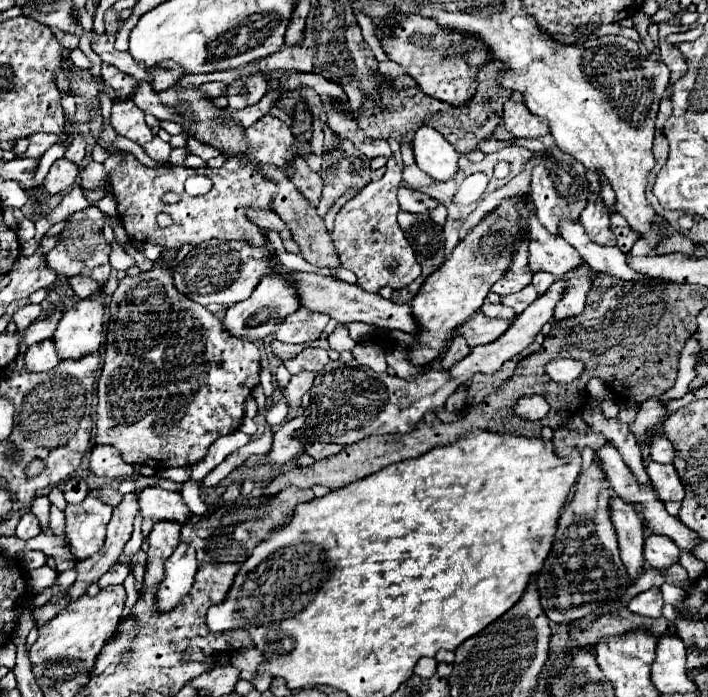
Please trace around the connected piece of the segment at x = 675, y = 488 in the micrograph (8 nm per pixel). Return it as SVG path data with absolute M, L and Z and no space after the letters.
M648 461L646 473L648 473L660 501L682 501L684 499L684 487L672 465Z

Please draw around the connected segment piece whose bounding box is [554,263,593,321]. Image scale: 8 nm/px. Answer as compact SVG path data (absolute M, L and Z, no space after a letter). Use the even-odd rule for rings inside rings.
M584 263L578 269L573 269L562 277L561 280L566 289L564 299L560 299L560 303L556 305L554 321L570 319L584 311L584 301L586 301L588 289L592 286L590 283L592 271L591 267Z

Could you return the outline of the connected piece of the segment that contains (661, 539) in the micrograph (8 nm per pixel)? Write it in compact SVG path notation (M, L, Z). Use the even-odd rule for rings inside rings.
M648 535L644 543L644 559L646 565L664 571L680 559L680 549L664 535Z

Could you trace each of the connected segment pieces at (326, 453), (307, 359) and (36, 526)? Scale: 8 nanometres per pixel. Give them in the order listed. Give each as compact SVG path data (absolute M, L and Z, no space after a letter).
M310 443L310 445L306 447L306 453L318 461L318 459L336 455L336 451L340 451L340 449L344 449L344 447L334 445L334 443Z
M306 349L306 351L302 351L298 357L294 357L294 359L290 359L290 361L284 361L284 367L292 373L292 375L296 375L296 373L300 373L300 371L322 371L322 367L326 365L330 361L330 357L328 357L328 351L324 351L324 349Z
M24 513L18 527L16 527L16 537L20 539L32 539L40 533L40 523L32 513Z

